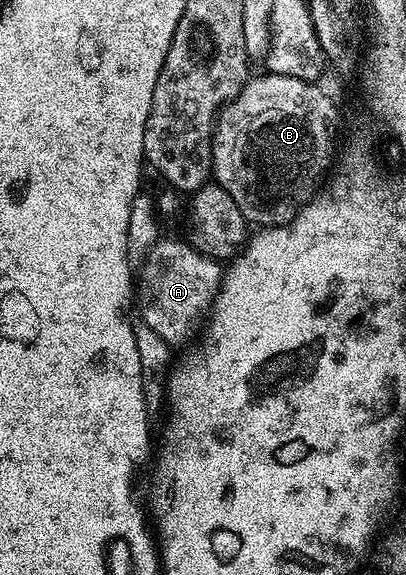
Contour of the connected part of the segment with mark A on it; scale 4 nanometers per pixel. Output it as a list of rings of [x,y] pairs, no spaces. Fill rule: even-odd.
[[[160,238],[142,261],[143,273],[137,276],[137,312],[142,323],[149,325],[170,346],[183,344],[195,331],[200,331],[205,317],[220,288],[223,287],[224,265],[204,256],[186,239]],[[140,296],[140,300],[139,300]]]

